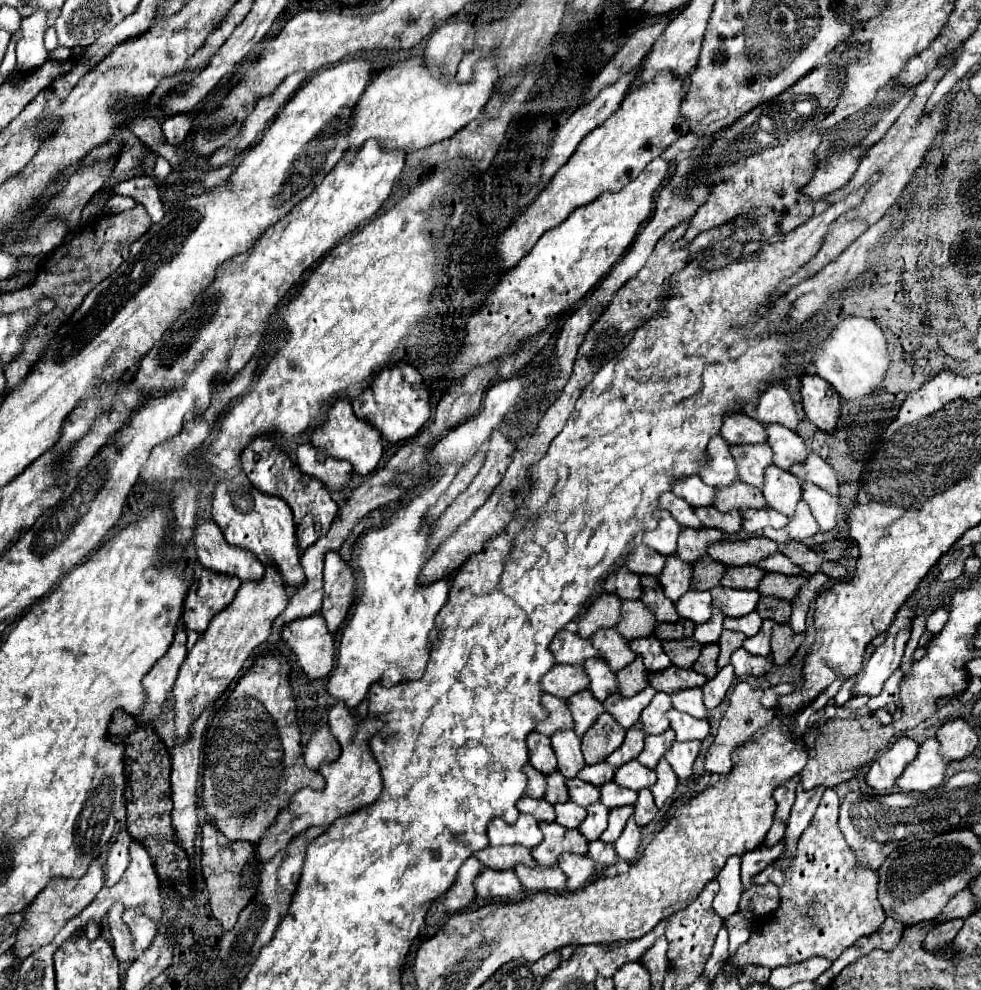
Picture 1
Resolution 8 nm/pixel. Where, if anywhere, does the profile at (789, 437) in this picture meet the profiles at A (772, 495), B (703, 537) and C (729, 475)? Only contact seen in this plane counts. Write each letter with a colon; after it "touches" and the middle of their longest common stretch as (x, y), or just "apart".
A: touches (778, 467)
B: apart
C: apart

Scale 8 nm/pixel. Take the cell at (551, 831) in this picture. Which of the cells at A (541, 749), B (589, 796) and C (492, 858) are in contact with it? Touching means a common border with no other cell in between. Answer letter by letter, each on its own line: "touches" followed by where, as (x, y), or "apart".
A: apart
B: apart
C: touches (534, 859)

